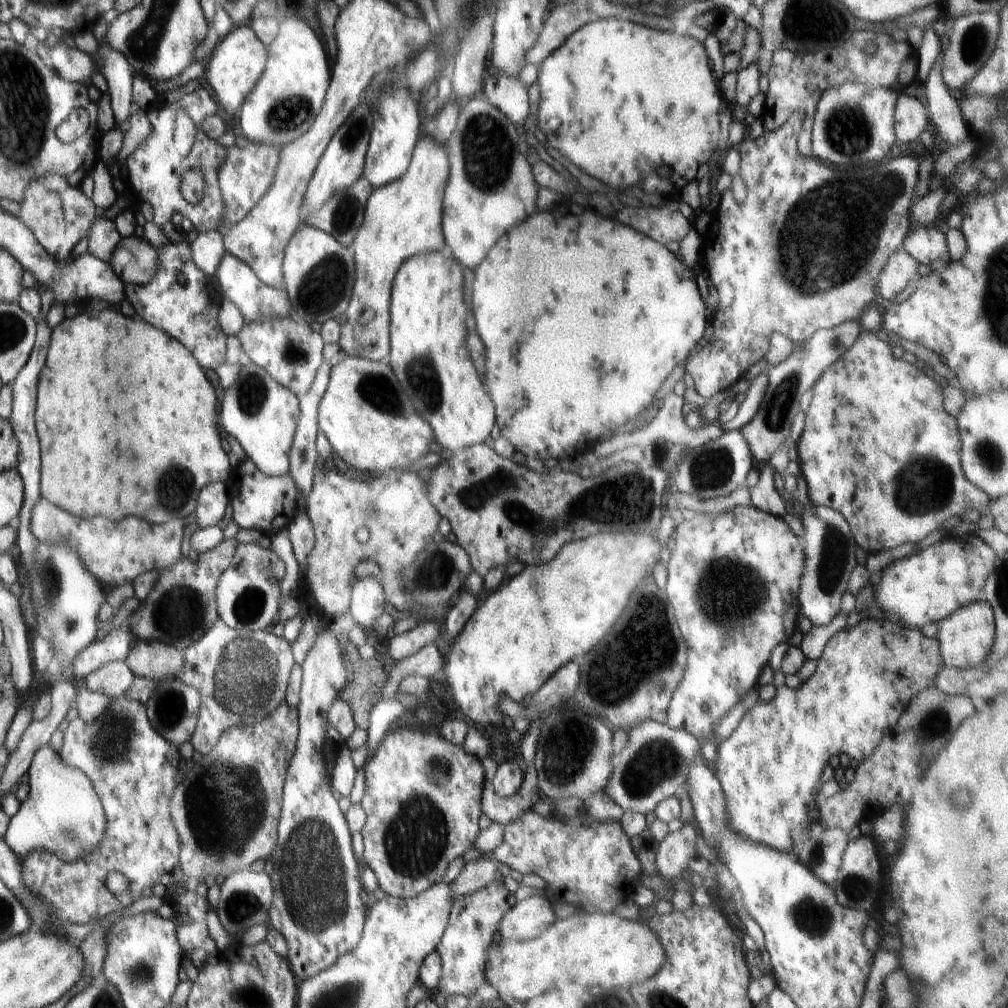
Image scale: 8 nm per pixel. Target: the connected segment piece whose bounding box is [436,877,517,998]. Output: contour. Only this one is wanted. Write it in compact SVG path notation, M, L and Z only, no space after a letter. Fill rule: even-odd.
M500 877L474 894L455 898L447 929L436 947L441 958L441 977L436 992L442 993L445 998L452 994L462 994L471 998L476 989L486 982L483 969L484 957L494 942L494 934L499 930L504 913L516 903L514 895L506 889Z

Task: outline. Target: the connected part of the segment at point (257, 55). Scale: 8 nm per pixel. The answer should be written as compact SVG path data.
M242 24L234 27L234 30L218 42L212 57L208 59L208 72L204 73L208 78L206 87L218 102L219 110L238 112L266 68L267 48L247 24Z

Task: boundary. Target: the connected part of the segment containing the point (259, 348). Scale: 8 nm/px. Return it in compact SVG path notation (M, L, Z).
M290 316L275 323L260 320L245 324L237 337L242 343L244 358L263 368L272 380L289 388L296 396L310 390L322 364L325 345L322 335L313 332L310 325L299 325Z

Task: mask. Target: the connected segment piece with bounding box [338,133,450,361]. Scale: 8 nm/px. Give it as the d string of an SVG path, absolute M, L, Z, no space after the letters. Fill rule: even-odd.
M422 134L413 150L407 171L386 186L376 187L368 197L364 224L356 234L354 254L356 254L356 272L353 293L346 312L338 318L341 326L339 345L350 356L356 354L373 361L387 361L390 352L389 306L391 303L392 283L398 268L411 256L422 252L438 252L444 248L443 210L444 191L449 177L450 163L446 146L427 134Z

